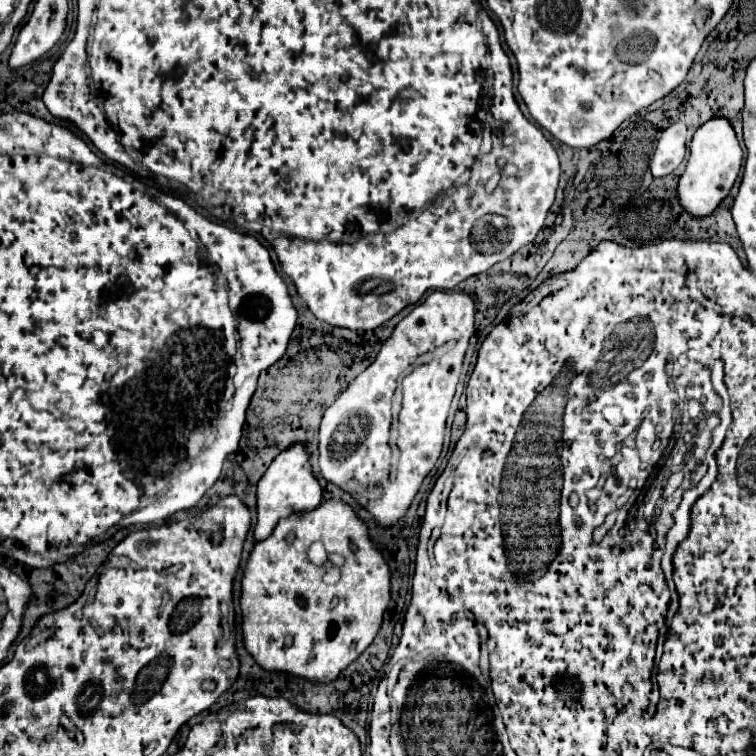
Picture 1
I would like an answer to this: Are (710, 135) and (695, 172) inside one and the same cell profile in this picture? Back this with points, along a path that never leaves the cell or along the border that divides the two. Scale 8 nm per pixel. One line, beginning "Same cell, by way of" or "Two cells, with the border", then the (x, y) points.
Same cell, by way of (707, 154)

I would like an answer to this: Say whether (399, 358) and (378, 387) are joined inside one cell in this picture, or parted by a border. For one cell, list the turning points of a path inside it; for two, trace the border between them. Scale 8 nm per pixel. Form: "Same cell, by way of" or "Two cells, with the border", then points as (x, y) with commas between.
Same cell, by way of (386, 372)

